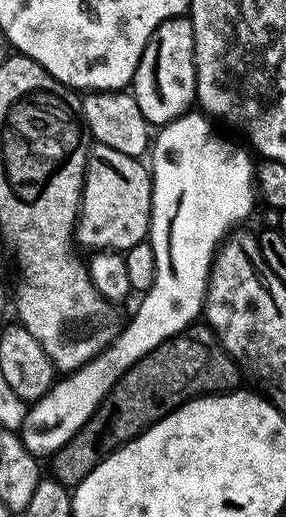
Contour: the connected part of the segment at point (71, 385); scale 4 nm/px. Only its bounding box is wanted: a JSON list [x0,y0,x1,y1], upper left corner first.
[55,112,257,418]

